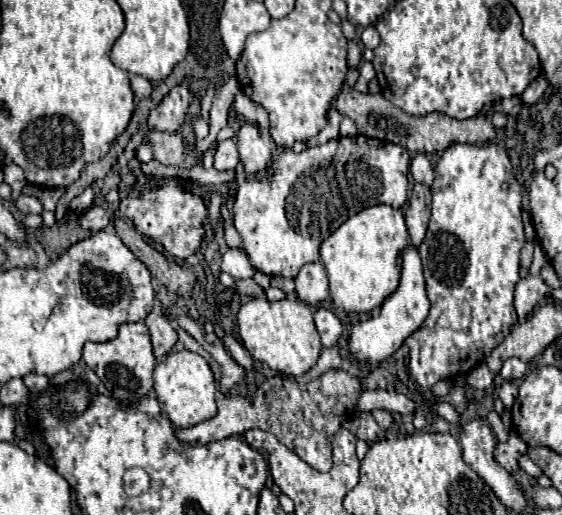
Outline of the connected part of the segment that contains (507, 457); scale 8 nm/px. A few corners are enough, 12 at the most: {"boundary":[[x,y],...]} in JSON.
{"boundary":[[516,431],[496,443],[494,461],[508,473],[518,471],[518,453],[526,443]]}

